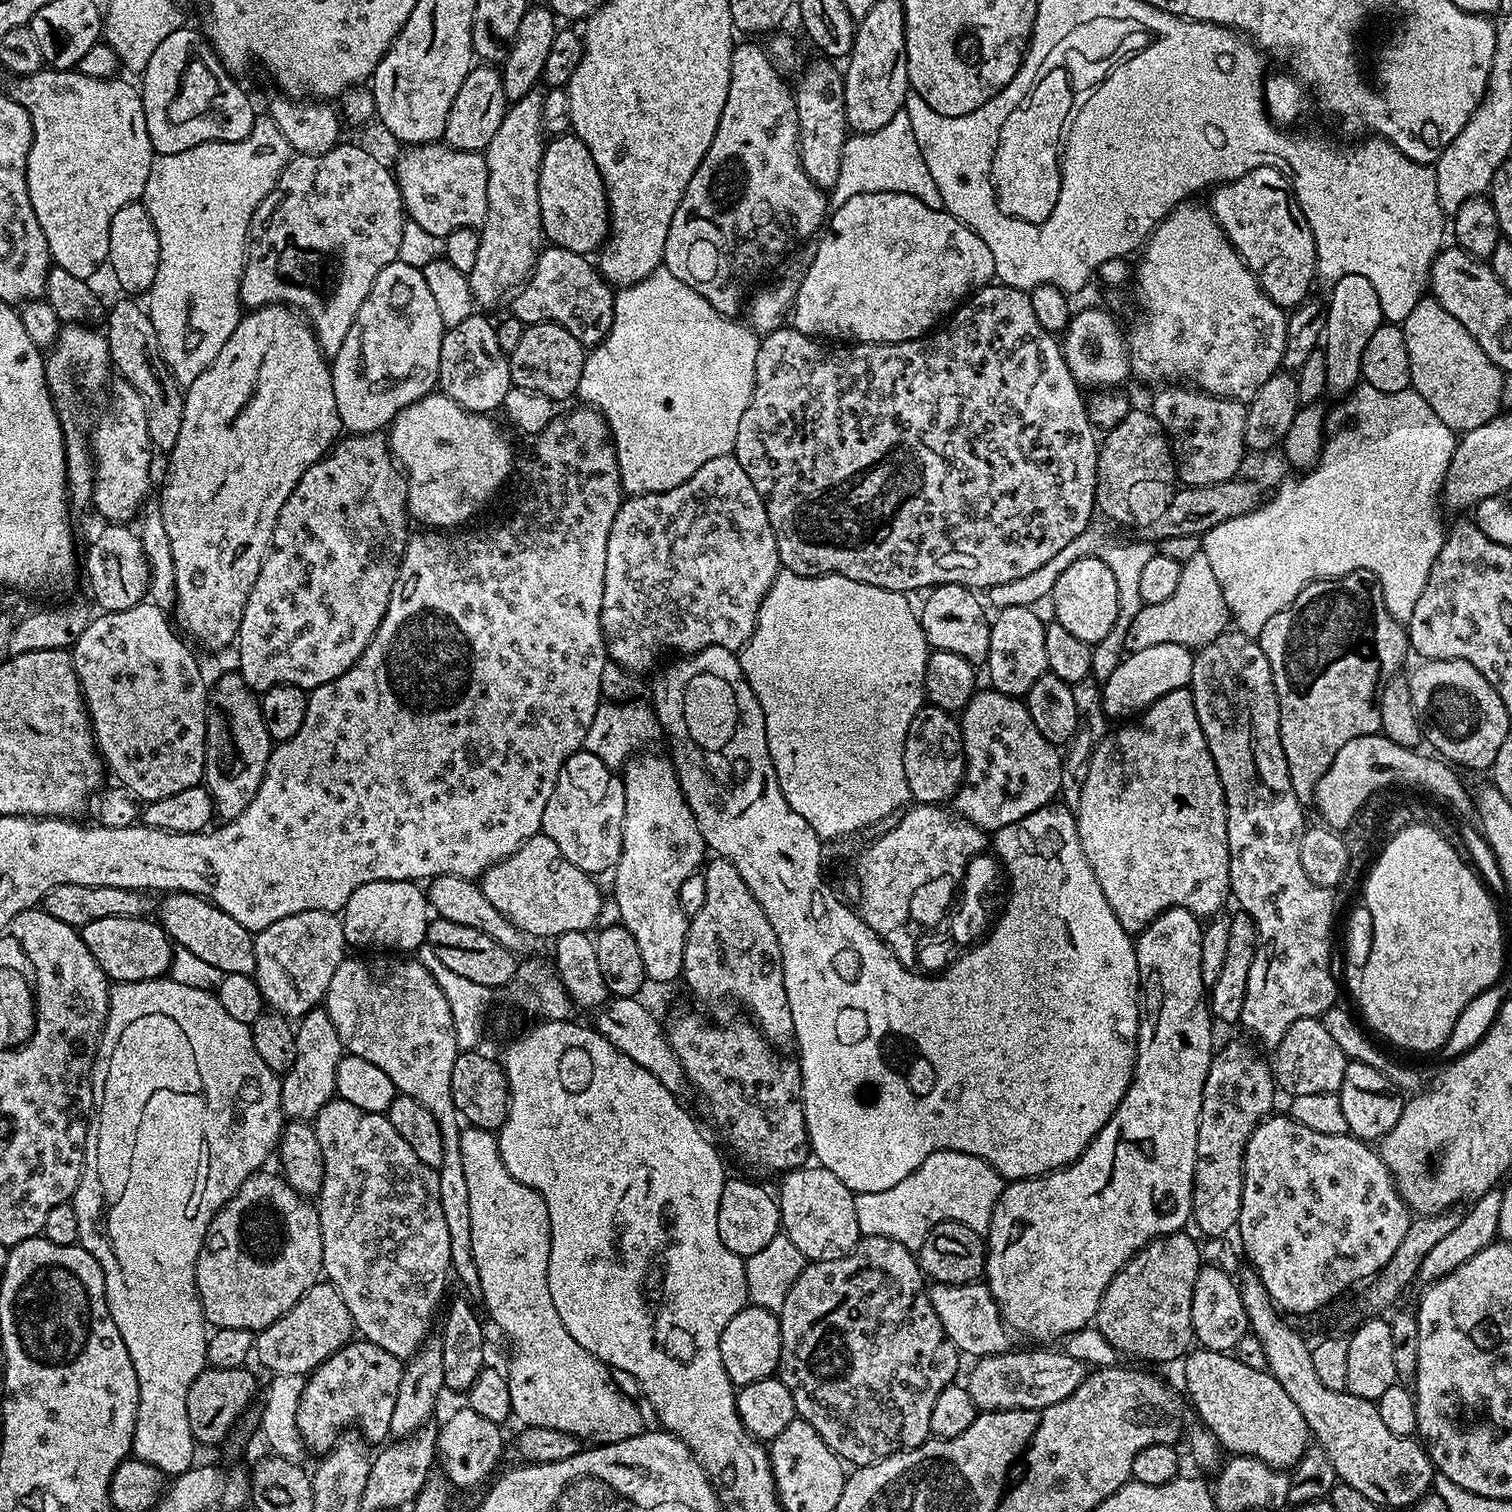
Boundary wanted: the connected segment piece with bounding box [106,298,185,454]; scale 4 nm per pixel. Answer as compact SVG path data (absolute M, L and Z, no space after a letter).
M122 298L112 309L107 309L106 320L108 316L108 328L106 335L108 338L108 353L112 359L112 368L118 373L119 379L125 380L142 398L146 406L146 428L149 431L149 438L152 441L153 449L157 453L167 454L174 450L174 442L178 442L178 433L182 431L182 410L184 409L185 389L179 382L173 378L172 372L166 366L166 362L160 353L160 343L158 334L154 334L154 322L150 322L147 311L135 304L137 302L132 298Z

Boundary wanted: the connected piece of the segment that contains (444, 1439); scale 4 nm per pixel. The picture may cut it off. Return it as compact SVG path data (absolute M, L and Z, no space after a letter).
M461 1406L448 1421L440 1428L440 1433L434 1436L438 1453L438 1464L442 1469L449 1485L460 1488L472 1488L487 1481L493 1475L492 1470L496 1466L500 1455L506 1452L506 1440L501 1425L482 1418L482 1414L474 1414L474 1410L467 1406Z

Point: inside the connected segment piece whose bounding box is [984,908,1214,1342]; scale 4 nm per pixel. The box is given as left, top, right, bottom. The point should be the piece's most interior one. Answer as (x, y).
(1055, 1242)

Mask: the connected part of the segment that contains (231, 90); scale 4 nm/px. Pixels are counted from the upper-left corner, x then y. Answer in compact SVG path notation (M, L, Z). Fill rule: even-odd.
M181 26L174 29L170 38L165 38L158 45L158 50L154 50L150 62L146 62L142 73L144 84L139 85L139 90L153 153L161 156L178 154L182 150L190 150L194 146L215 140L238 142L246 138L246 134L250 134L258 115L257 109L252 109L252 100L244 93L243 86L236 81L239 79L213 56L211 44L201 33L199 36L194 29Z

